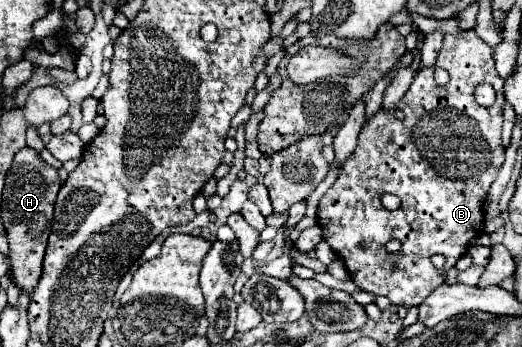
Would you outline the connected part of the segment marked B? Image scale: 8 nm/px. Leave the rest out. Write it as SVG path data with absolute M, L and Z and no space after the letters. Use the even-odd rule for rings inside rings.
M474 30L446 34L436 66L450 74L450 82L446 86L436 86L434 68L422 66L394 112L380 108L370 120L366 120L358 136L356 150L344 162L336 184L318 202L318 224L324 232L324 240L344 262L354 284L376 296L386 296L392 304L406 308L420 306L428 294L444 284L442 278L446 278L446 272L468 250L470 242L482 234L482 202L504 164L500 134L502 106L506 100L502 94L502 78L494 68L492 48L480 40ZM482 82L488 82L496 90L496 102L492 108L482 108L474 100L474 88ZM382 194L398 196L402 206L396 212L388 212L380 202ZM390 240L402 242L400 252L390 254L386 250ZM434 254L442 254L446 258L442 270L436 270L430 262Z

